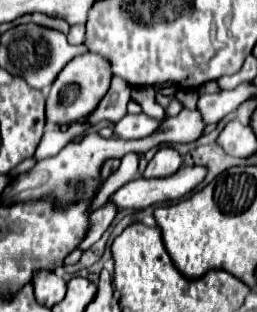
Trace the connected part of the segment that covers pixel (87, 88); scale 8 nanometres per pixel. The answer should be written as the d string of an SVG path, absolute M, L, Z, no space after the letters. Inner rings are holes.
M92 52L76 56L72 62L66 64L66 68L58 74L54 84L50 86L50 92L46 98L46 124L70 126L80 118L86 118L98 106L102 96L108 92L110 78L112 78L112 72L108 68L108 62L104 62L102 56L96 56Z

